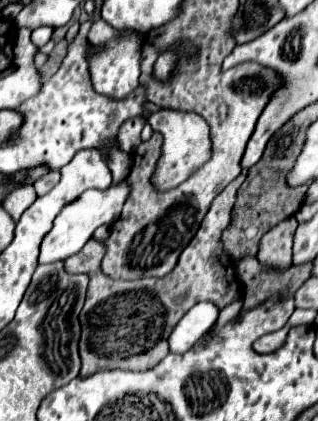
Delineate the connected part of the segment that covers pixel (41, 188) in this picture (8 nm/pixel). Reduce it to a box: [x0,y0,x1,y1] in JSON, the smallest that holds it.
[33,172,59,196]

